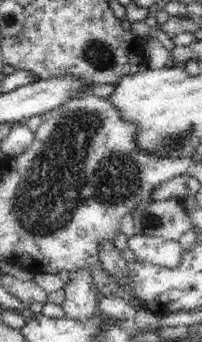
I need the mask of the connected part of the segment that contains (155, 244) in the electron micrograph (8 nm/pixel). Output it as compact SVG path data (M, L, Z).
M139 235L127 238L128 247L139 261L175 269L181 263L183 251L178 241L167 241L162 237Z

